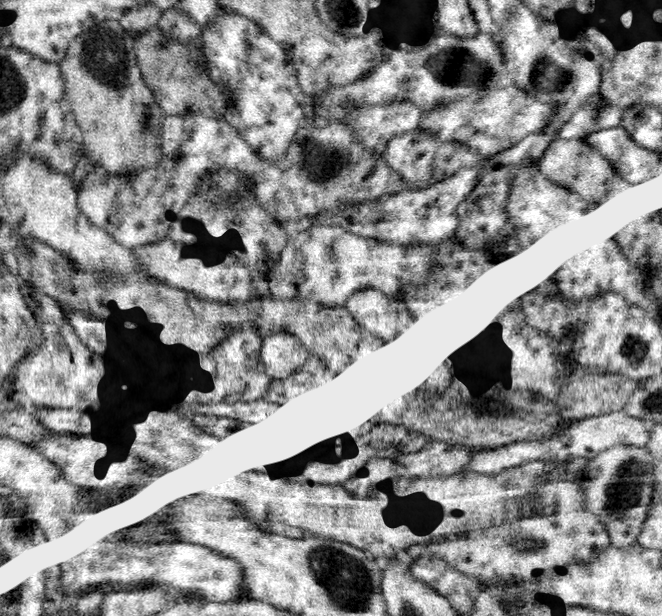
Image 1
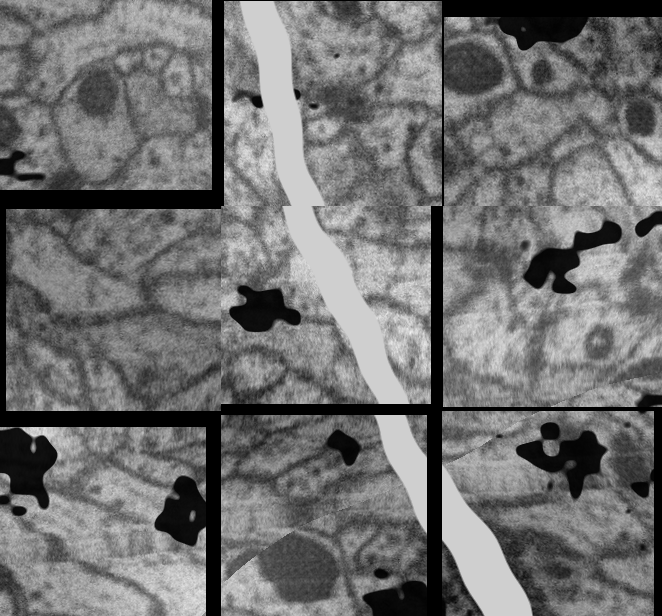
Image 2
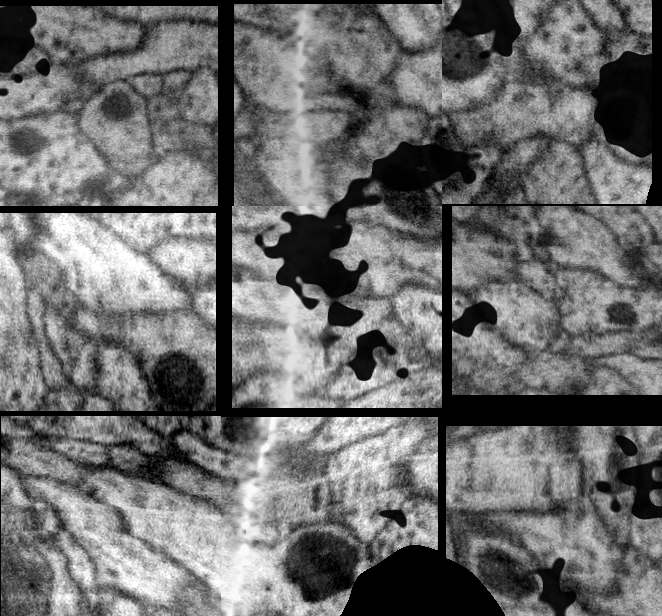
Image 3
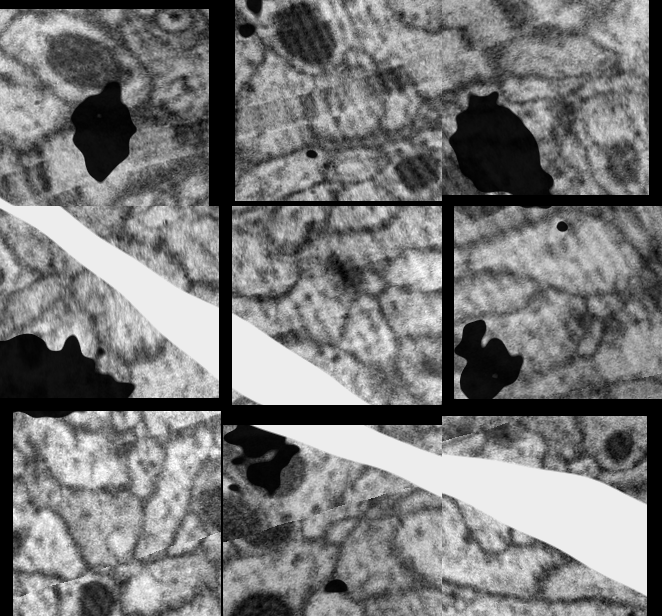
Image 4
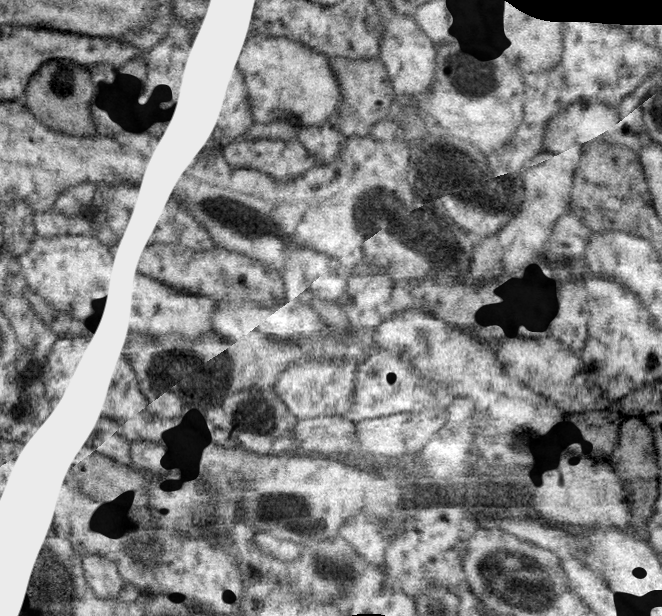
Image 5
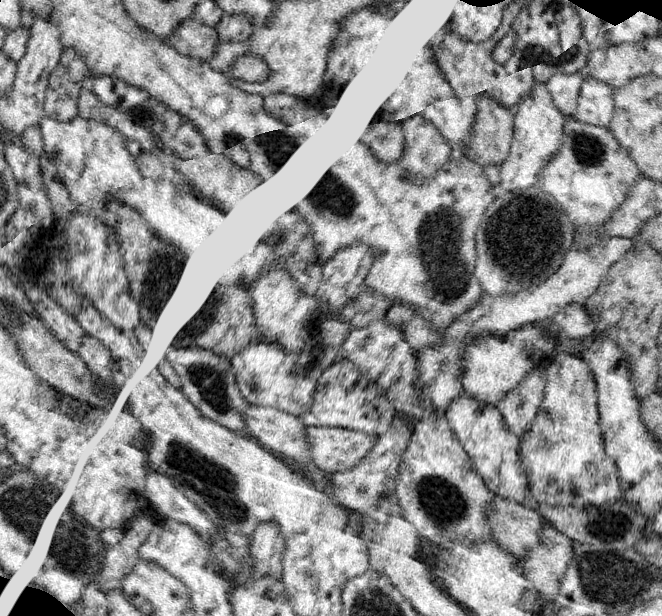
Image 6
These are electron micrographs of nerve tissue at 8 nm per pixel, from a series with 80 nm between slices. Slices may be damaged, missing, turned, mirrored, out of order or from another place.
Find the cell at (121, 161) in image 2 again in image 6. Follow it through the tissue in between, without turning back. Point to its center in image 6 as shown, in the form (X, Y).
(158, 3)

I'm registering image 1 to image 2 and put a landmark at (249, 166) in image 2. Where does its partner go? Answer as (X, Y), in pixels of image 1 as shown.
(256, 148)

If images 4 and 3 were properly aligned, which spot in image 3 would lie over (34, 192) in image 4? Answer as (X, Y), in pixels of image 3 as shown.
(590, 462)

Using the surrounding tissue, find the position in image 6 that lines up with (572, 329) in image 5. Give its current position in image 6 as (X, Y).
(521, 404)

